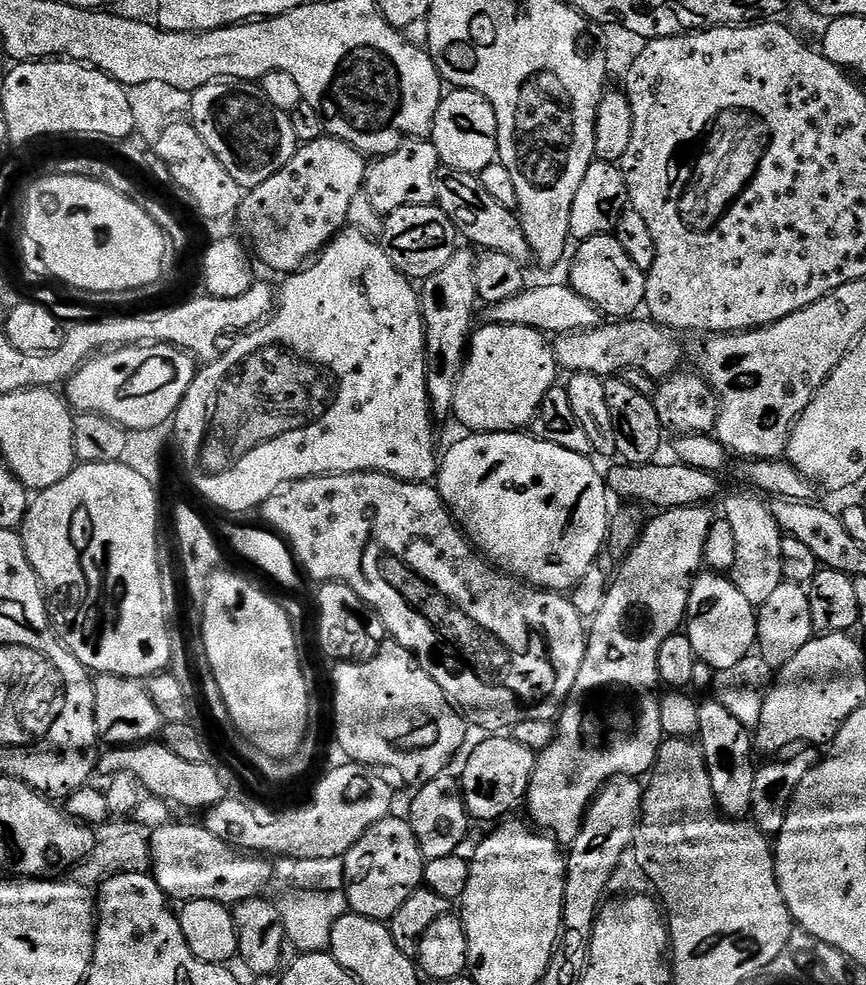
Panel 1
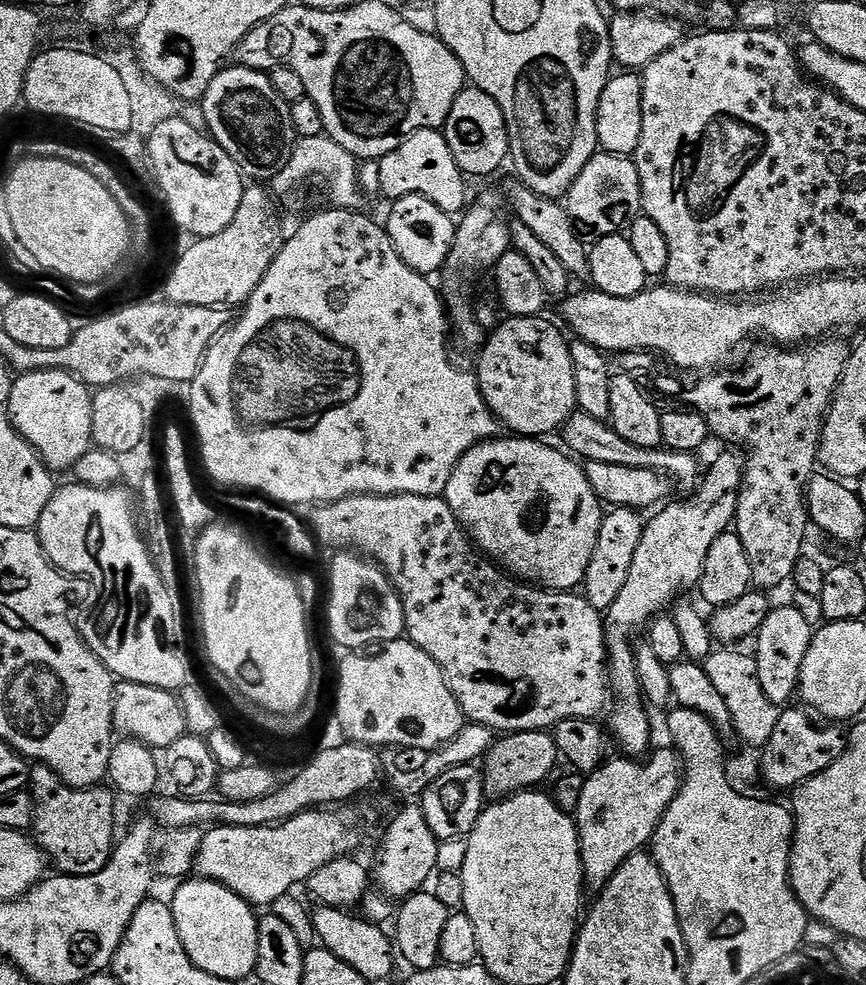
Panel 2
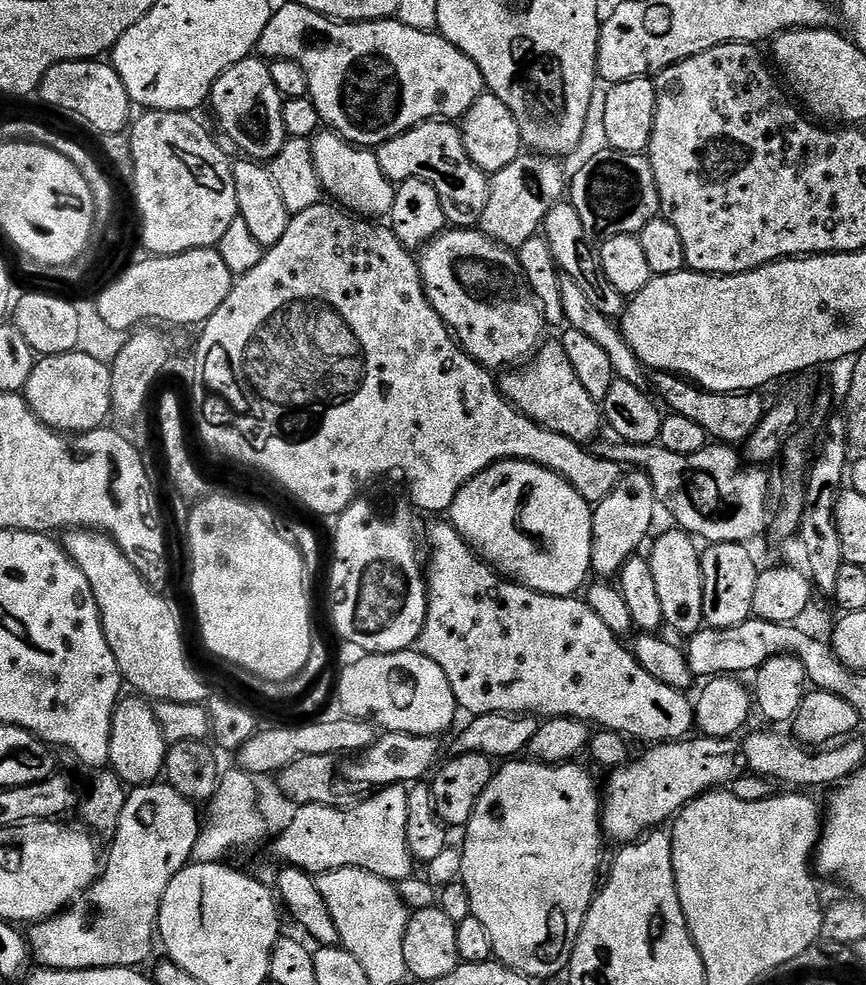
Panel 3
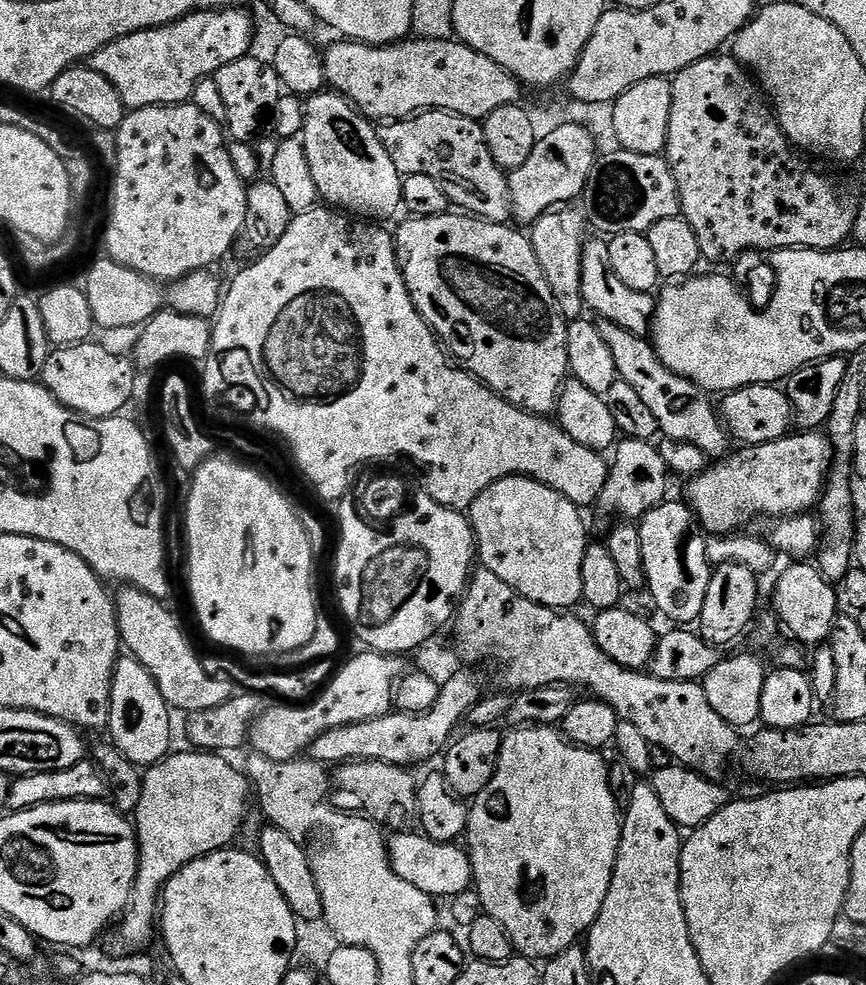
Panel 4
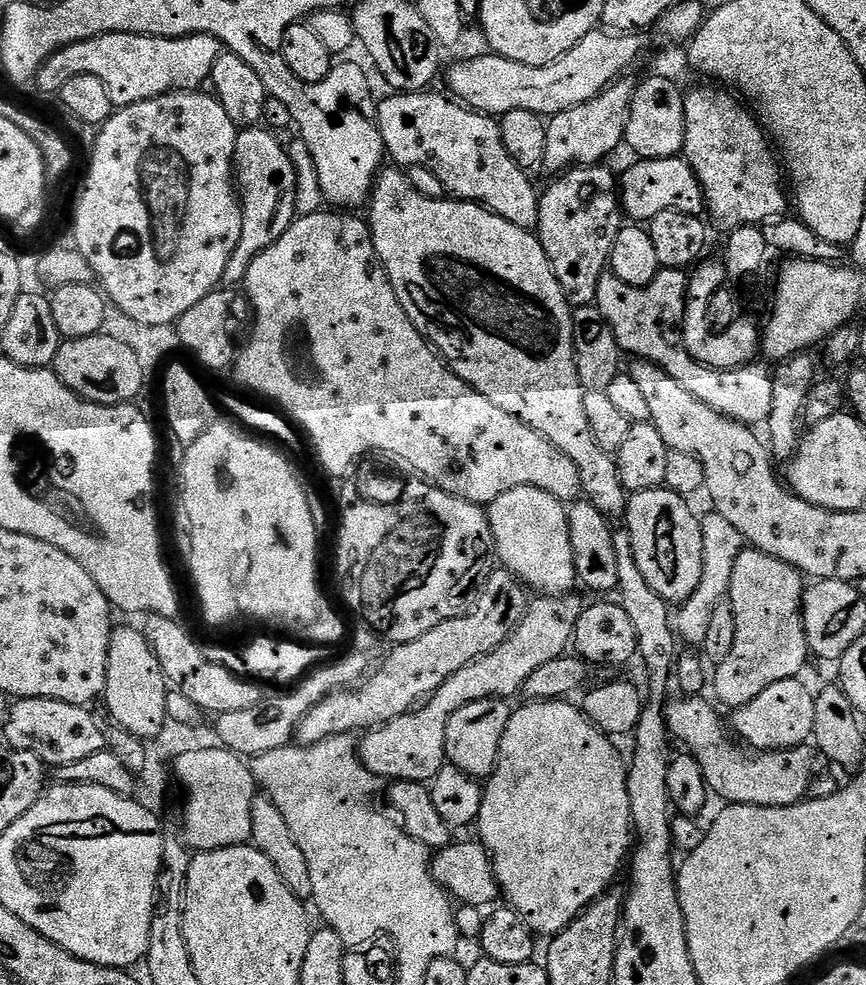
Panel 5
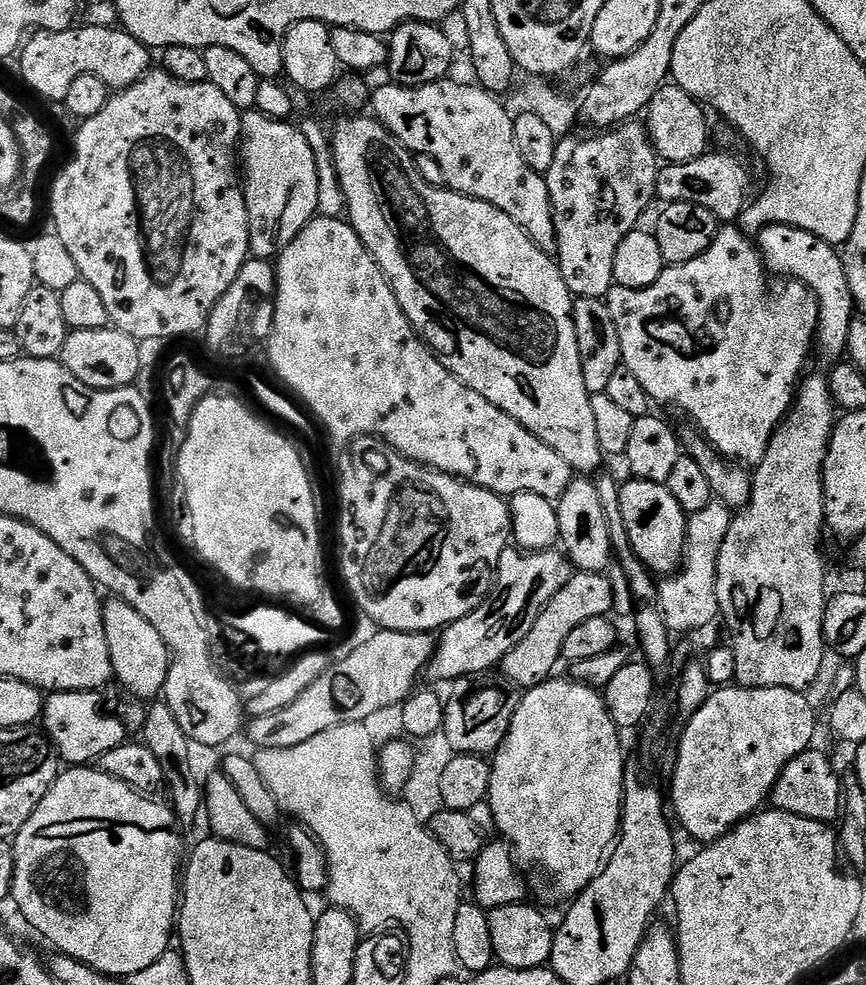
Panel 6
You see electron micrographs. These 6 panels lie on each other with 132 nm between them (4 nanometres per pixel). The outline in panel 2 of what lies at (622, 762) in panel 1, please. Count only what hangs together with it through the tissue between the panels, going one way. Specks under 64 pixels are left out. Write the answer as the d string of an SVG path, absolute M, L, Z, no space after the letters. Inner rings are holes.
M740 450L724 451L728 452L722 453L713 462L709 472L707 469L700 487L691 498L680 498L684 500L678 501L677 504L665 503L655 513L657 516L647 521L626 583L622 585L622 591L619 592L614 606L610 606L606 613L606 667L611 691L620 695L620 705L611 709L612 732L616 735L617 742L628 751L625 753L632 758L643 757L653 747L652 724L648 721L649 709L640 694L632 635L635 632L643 633L657 616L671 609L674 602L683 597L680 595L687 588L695 589L699 585L702 566L706 562L706 554L710 554L710 546L714 546L716 539L733 527L746 456Z

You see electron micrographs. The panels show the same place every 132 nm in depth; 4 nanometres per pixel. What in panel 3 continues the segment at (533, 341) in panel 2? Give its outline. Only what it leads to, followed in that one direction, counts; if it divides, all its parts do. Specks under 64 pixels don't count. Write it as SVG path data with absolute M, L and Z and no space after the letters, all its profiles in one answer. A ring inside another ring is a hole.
M563 343L547 344L523 366L505 371L499 377L498 387L504 399L509 400L524 416L529 416L535 424L587 445L588 440L599 434L600 424L602 428L601 405L590 398L582 382L578 382L578 374L574 374L574 366L570 366L570 358L566 358Z

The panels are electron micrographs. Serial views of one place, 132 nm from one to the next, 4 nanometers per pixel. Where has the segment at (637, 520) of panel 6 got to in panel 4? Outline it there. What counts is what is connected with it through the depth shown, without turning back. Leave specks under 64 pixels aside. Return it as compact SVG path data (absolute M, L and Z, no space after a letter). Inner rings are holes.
M665 502L650 510L638 521L642 534L642 562L646 592L652 595L656 608L676 626L692 626L702 614L702 602L706 602L706 586L710 586L713 565L708 558L708 540L702 531L691 507L687 503L671 504Z

